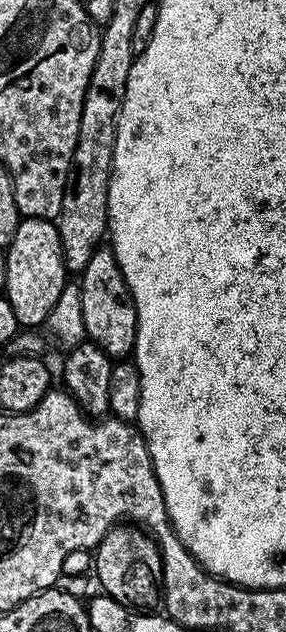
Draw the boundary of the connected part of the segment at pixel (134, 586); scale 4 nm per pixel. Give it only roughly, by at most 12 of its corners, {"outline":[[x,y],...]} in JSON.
{"outline":[[117,525],[94,548],[99,590],[133,609],[161,602],[155,538]]}

